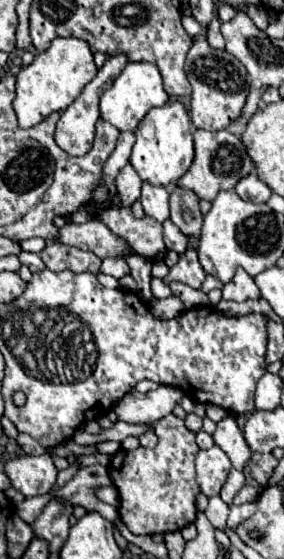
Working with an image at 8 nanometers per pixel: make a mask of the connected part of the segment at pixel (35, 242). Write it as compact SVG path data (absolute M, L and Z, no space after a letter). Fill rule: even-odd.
M28 238L28 240L22 240L20 246L22 246L22 250L28 250L28 252L42 252L46 246L46 240L44 238Z

